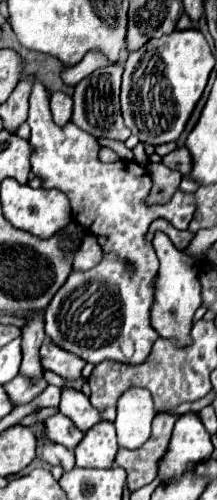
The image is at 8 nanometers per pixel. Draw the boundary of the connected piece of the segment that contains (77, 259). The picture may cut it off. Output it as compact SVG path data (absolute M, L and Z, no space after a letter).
M86 234L80 250L74 254L72 268L88 270L88 268L92 268L96 262L100 262L100 260L102 260L102 250L100 250L96 238L92 238L90 234Z

